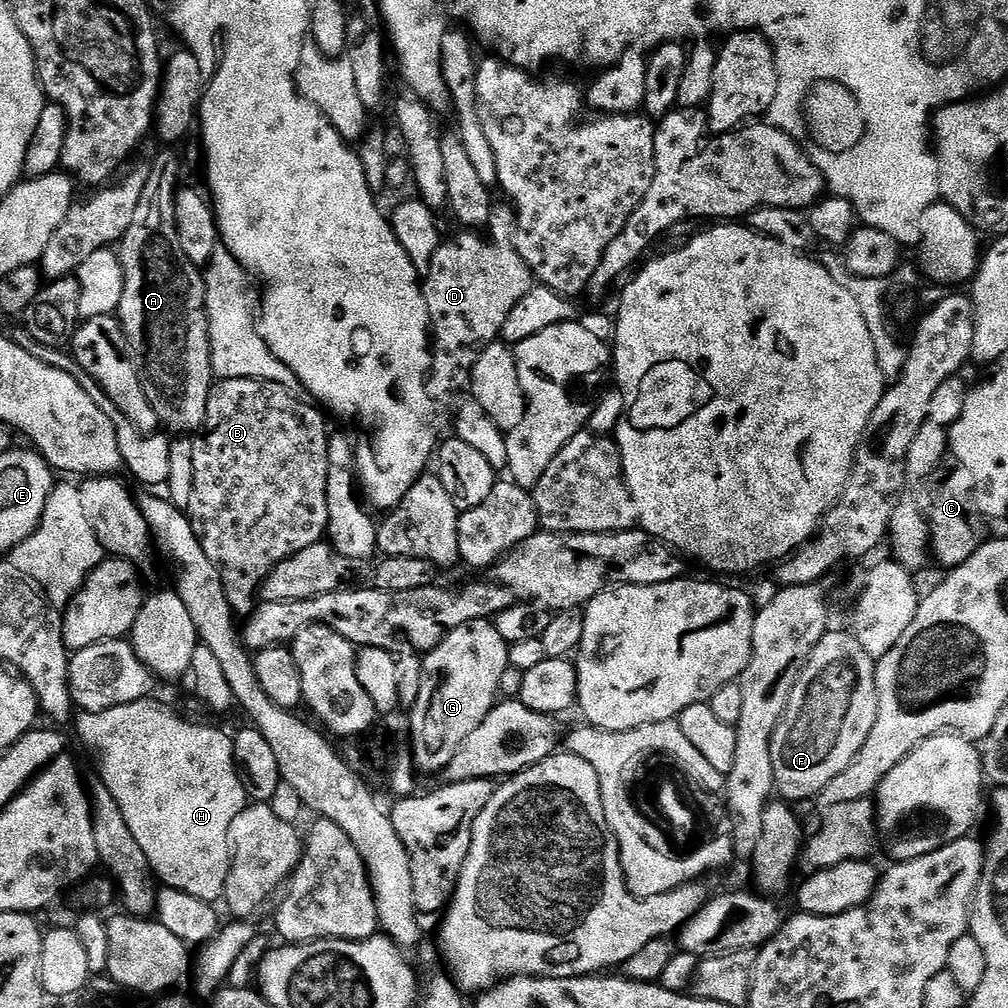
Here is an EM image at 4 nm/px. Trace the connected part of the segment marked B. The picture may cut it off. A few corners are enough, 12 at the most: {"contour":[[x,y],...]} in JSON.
{"contour":[[216,380],[186,507],[233,613],[325,539],[330,431]]}

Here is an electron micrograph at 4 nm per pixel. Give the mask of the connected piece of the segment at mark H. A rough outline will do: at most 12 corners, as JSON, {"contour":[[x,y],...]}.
{"contour":[[156,698],[80,712],[155,879],[219,901],[233,737]]}

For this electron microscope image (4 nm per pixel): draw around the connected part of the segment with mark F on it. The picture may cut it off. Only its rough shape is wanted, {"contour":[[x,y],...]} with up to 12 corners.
{"contour":[[830,630],[772,735],[774,788],[819,797],[878,714],[876,665]]}

